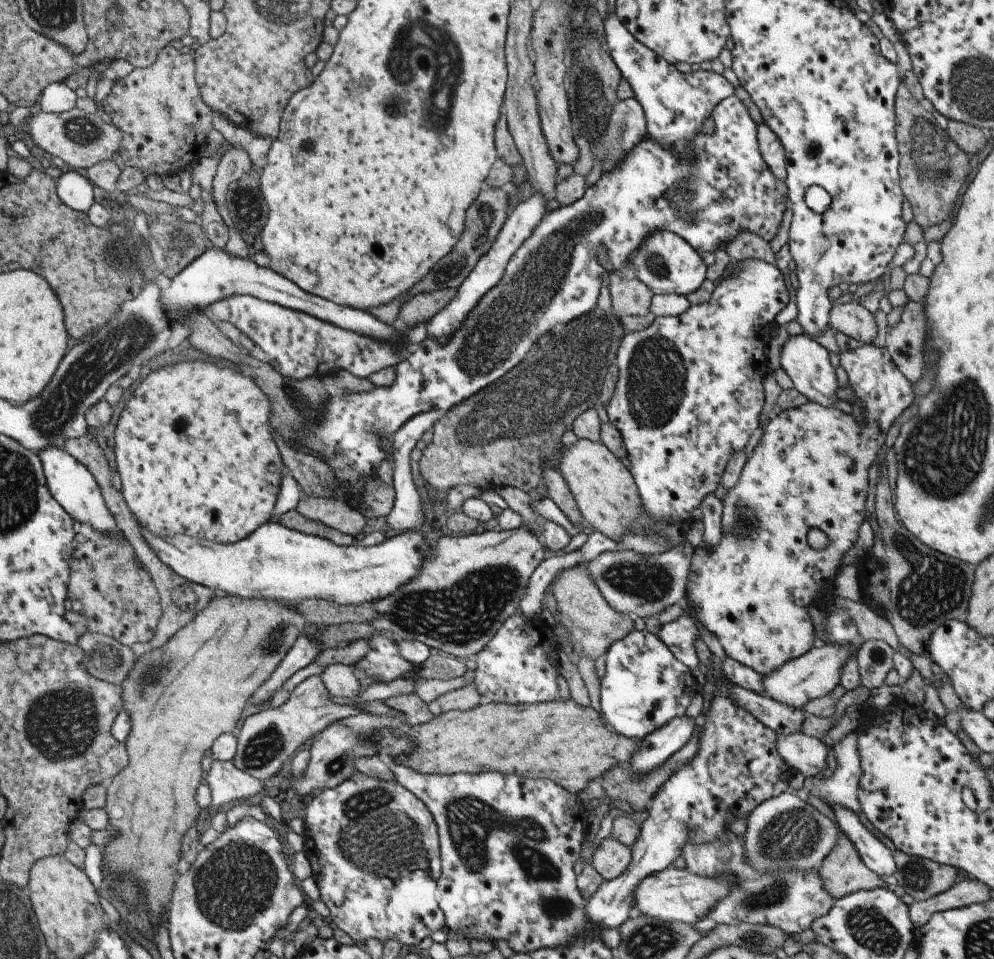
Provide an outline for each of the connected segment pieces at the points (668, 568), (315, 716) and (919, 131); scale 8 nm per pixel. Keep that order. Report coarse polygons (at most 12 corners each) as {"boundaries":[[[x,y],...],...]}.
{"boundaries":[[[606,550],[585,564],[612,610],[682,603],[693,550]],[[321,675],[248,716],[232,764],[266,780],[312,736],[364,713]],[[902,80],[900,186],[923,230],[942,224],[970,158]]]}

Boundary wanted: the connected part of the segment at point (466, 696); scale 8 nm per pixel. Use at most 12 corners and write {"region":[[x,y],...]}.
{"region":[[470,686],[452,690],[428,703],[434,716],[464,712],[483,700]]}

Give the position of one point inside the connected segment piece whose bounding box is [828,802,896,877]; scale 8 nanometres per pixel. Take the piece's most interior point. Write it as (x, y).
(877, 856)

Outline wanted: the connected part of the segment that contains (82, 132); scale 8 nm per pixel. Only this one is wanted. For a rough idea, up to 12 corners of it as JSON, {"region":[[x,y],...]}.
{"region":[[78,107],[37,110],[36,146],[83,172],[125,141],[114,122]]}

